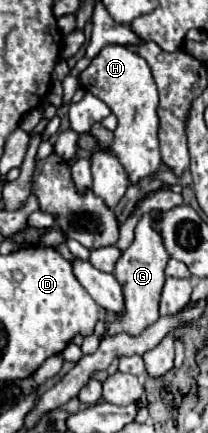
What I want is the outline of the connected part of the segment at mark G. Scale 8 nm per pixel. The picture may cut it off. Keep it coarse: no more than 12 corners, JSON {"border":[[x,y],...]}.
{"border":[[140,217],[114,277],[124,313],[100,339],[140,333],[158,319],[170,259],[152,221]]}

